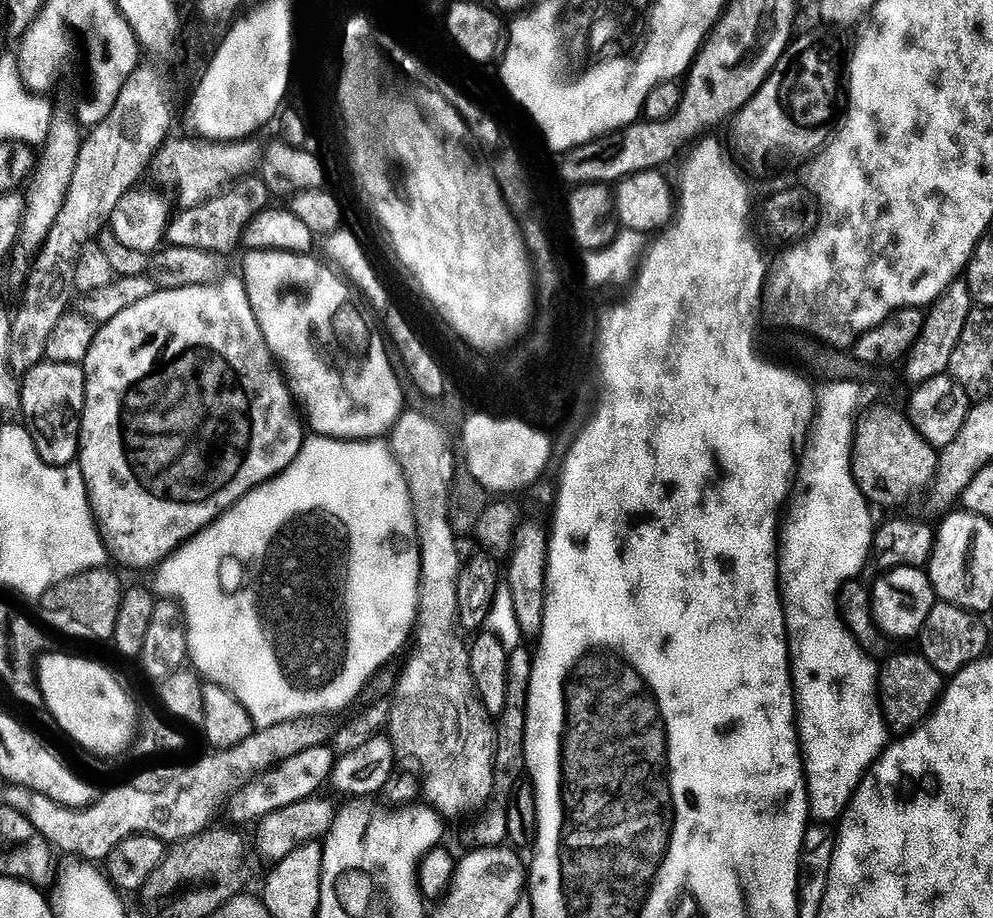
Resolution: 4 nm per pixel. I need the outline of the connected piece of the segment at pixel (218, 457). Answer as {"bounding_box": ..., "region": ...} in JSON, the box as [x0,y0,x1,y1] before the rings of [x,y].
{"bounding_box":[78,283,306,569],"region":[[[217,283],[169,287],[165,292],[154,290],[142,301],[122,310],[116,317],[103,321],[82,363],[86,390],[84,413],[80,419],[78,467],[88,487],[92,514],[96,517],[107,547],[114,551],[115,557],[117,554],[126,564],[137,564],[140,568],[150,567],[149,569],[166,560],[184,541],[235,506],[246,493],[286,471],[296,461],[296,455],[304,447],[306,439],[306,428],[301,417],[288,416],[288,403],[293,403],[294,397],[283,371],[278,367],[276,357],[268,348],[247,291],[228,292],[227,287],[220,286],[214,292]]]}

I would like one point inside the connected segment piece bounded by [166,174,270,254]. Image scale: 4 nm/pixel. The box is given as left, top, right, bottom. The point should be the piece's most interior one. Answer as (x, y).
(218, 225)

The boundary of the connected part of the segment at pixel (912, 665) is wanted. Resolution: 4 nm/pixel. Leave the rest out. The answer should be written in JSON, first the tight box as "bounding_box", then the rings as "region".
{"bounding_box":[878,650,946,734],"region":[[[916,650],[900,652],[897,656],[889,655],[879,665],[878,683],[880,709],[884,711],[884,720],[888,723],[889,733],[892,734],[907,734],[920,727],[931,716],[932,709],[940,703],[940,697],[946,687],[945,677],[941,676],[938,670],[934,670],[934,666],[930,666],[926,657]]]}

